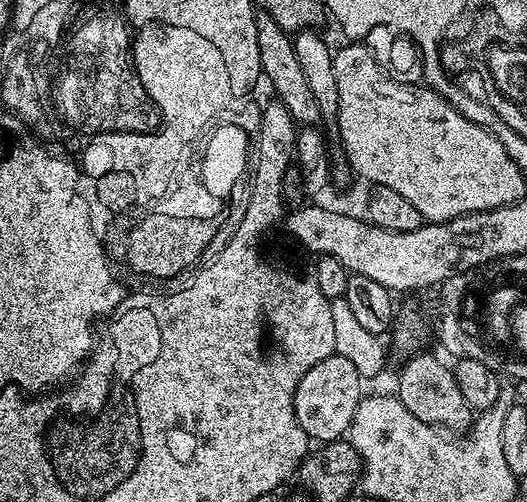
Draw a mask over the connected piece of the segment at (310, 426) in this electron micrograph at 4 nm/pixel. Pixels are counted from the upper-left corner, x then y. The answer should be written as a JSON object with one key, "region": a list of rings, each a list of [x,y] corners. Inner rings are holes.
{"region":[[[334,353],[319,365],[315,365],[305,374],[303,381],[299,381],[297,392],[293,398],[295,417],[299,425],[308,433],[310,440],[318,444],[340,440],[353,424],[355,409],[363,398],[363,380],[360,373],[347,361],[347,357]]]}

